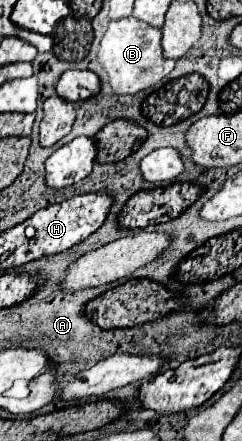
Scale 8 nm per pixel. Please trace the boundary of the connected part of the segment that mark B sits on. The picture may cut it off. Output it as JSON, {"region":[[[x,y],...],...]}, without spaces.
{"region":[[[134,16],[118,18],[110,22],[108,32],[100,44],[98,60],[106,68],[110,76],[110,86],[116,94],[138,94],[158,84],[164,76],[168,76],[174,70],[176,60],[164,58],[160,38],[162,38],[160,28],[154,28]]]}

